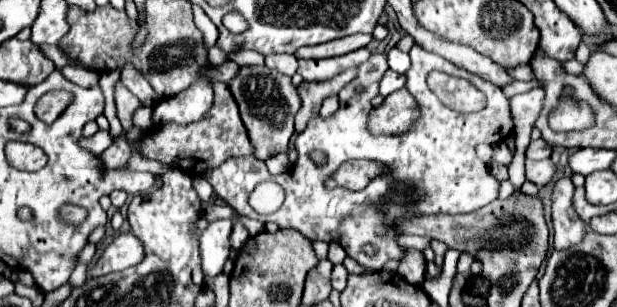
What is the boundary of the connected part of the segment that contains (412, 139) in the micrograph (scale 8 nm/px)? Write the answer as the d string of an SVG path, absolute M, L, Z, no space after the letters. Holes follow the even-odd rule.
M414 44L409 52L412 65L407 71L406 88L421 106L421 118L417 128L405 136L371 136L367 132L365 120L371 110L371 98L379 94L379 82L389 69L387 57L383 53L373 53L365 64L359 66L359 76L349 82L339 92L339 110L333 118L313 118L307 128L297 136L297 164L279 176L267 172L265 162L255 156L229 158L217 170L207 172L205 180L211 182L215 194L223 198L237 214L255 218L261 222L277 222L279 228L295 228L303 232L309 240L339 242L347 256L355 258L359 264L381 270L381 266L395 258L399 262L397 274L401 274L409 284L421 286L425 280L425 254L417 250L405 250L397 244L397 232L393 224L401 218L417 218L429 214L467 214L485 204L493 202L499 194L499 180L489 172L487 164L477 158L477 144L497 144L513 132L513 114L509 108L509 98L501 92L499 86L485 82L483 78L469 74L453 66L449 60L423 50ZM431 70L445 72L453 78L463 78L471 82L477 90L487 96L487 108L475 114L461 114L443 106L437 96L427 88L427 74ZM357 86L363 86L363 92L357 92ZM321 150L327 154L327 164L323 168L315 166L309 154ZM365 156L375 156L377 162L385 164L385 174L375 176L361 192L349 192L345 188L327 188L325 182L329 176L347 160L357 160ZM275 180L285 190L283 206L269 214L261 216L249 206L249 194L259 182ZM353 218L355 228L343 228L343 220ZM361 244L377 246L377 256L367 258L361 252Z

